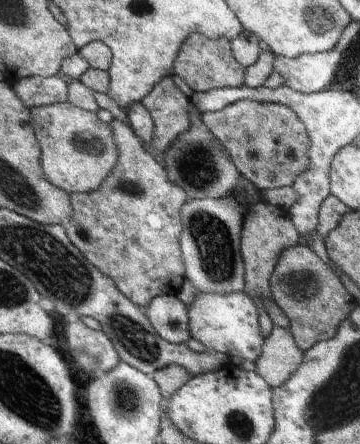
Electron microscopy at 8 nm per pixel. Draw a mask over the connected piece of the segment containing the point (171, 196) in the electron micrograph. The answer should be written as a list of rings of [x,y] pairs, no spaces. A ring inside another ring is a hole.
[[[113,119],[110,126],[117,146],[118,164],[115,164],[111,174],[97,186],[97,190],[70,194],[73,216],[63,224],[63,228],[77,250],[97,270],[109,276],[123,296],[126,296],[135,306],[144,308],[155,296],[168,293],[177,295],[182,290],[185,268],[181,248],[179,248],[182,230],[180,218],[181,206],[187,200],[187,194],[169,182],[167,172],[144,148],[133,132],[129,120],[123,122],[123,120]]]

